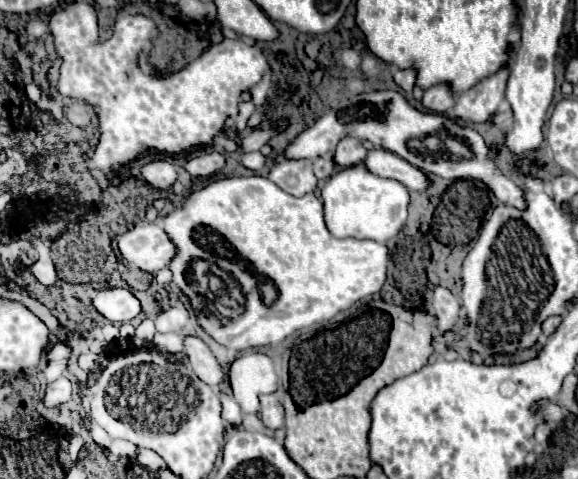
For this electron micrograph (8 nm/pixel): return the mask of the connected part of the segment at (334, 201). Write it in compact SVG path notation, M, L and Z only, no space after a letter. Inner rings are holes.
M364 164L348 166L334 176L322 188L324 220L328 230L336 238L360 238L388 242L398 236L408 220L410 192L398 180L388 180L372 174Z

